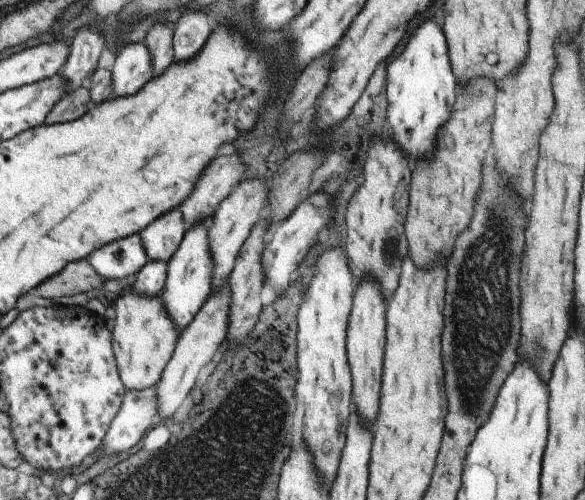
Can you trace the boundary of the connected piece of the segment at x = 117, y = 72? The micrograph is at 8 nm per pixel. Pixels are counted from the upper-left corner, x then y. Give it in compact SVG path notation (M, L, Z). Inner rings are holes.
M145 43L123 46L115 54L113 67L109 71L113 98L137 93L151 79L151 55Z

